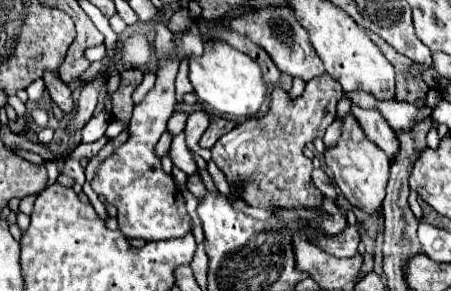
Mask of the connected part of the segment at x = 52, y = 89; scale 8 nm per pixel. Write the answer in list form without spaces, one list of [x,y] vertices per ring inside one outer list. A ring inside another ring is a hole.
[[[44,72],[44,80],[46,80],[46,88],[48,88],[52,100],[56,102],[56,106],[64,114],[70,114],[74,110],[74,102],[72,102],[70,88],[60,80],[60,76],[56,72]]]

